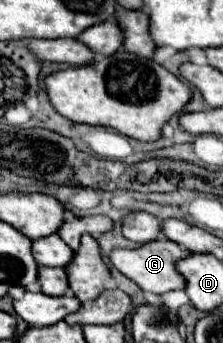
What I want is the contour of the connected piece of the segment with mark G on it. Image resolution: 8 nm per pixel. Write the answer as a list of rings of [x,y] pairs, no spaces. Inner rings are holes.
[[[157,238],[157,240],[149,242],[149,244],[141,244],[137,248],[133,248],[133,250],[127,250],[127,248],[111,250],[109,260],[123,276],[127,276],[131,282],[135,282],[141,290],[153,292],[153,294],[165,294],[165,292],[171,292],[171,290],[183,290],[185,288],[185,280],[177,272],[175,262],[179,258],[185,258],[187,254],[189,252],[181,250],[179,244],[175,244],[175,242],[167,240],[167,238]]]

